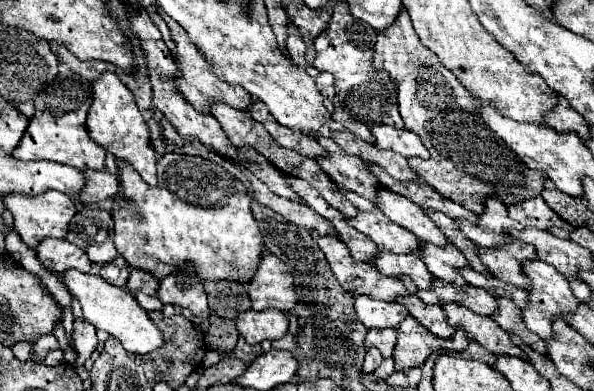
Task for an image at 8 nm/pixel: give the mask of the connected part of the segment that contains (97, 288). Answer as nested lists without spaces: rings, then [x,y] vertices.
[[[77,269],[65,271],[63,283],[71,291],[71,295],[79,299],[85,321],[89,321],[95,329],[103,329],[109,335],[117,337],[121,341],[121,345],[129,353],[147,355],[147,353],[151,353],[151,351],[155,351],[155,349],[159,349],[163,345],[161,331],[157,329],[157,325],[151,321],[147,311],[135,301],[135,297],[127,289],[115,287],[115,285],[107,283],[105,279],[101,279],[99,275],[79,273]]]

